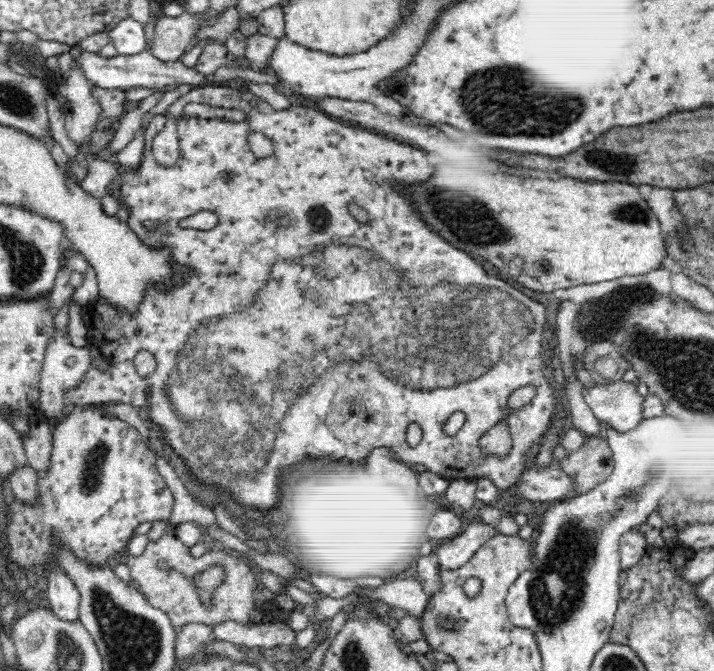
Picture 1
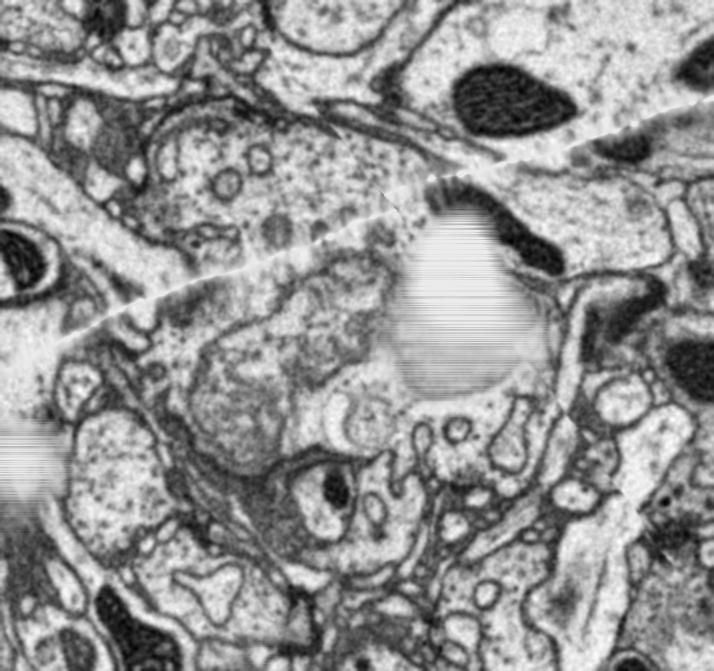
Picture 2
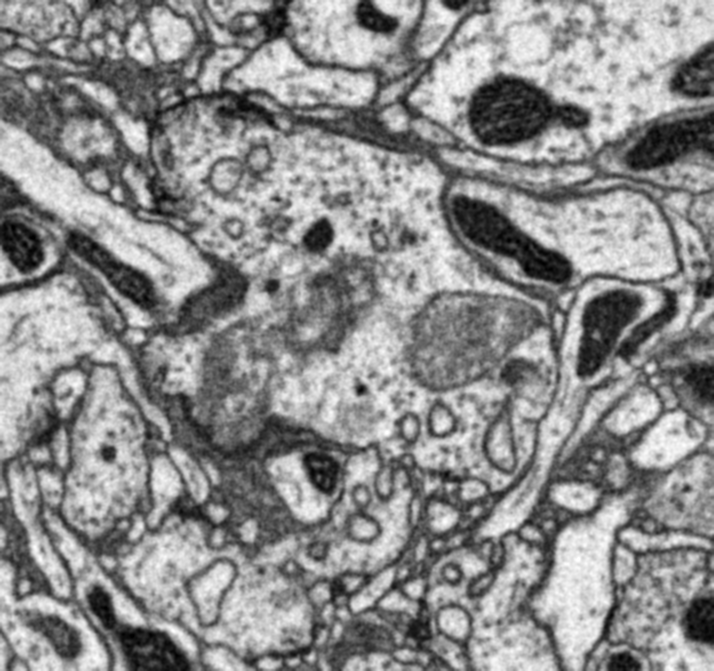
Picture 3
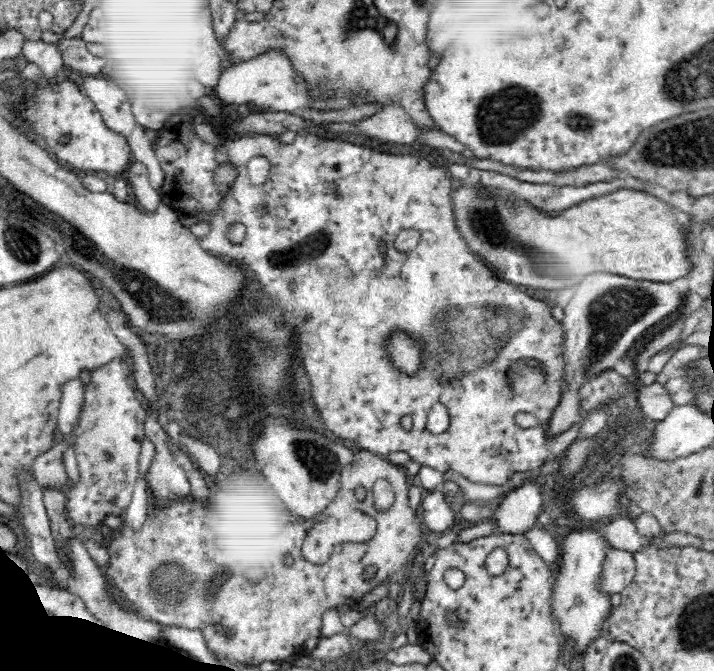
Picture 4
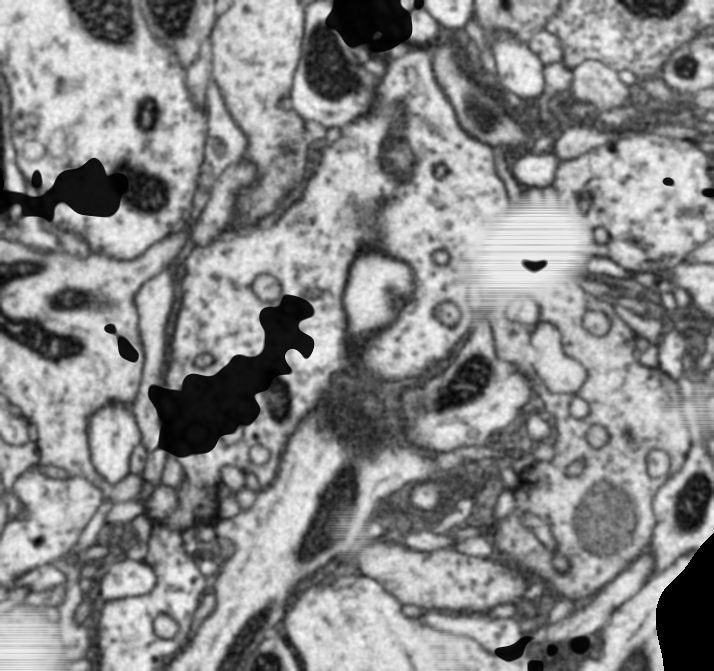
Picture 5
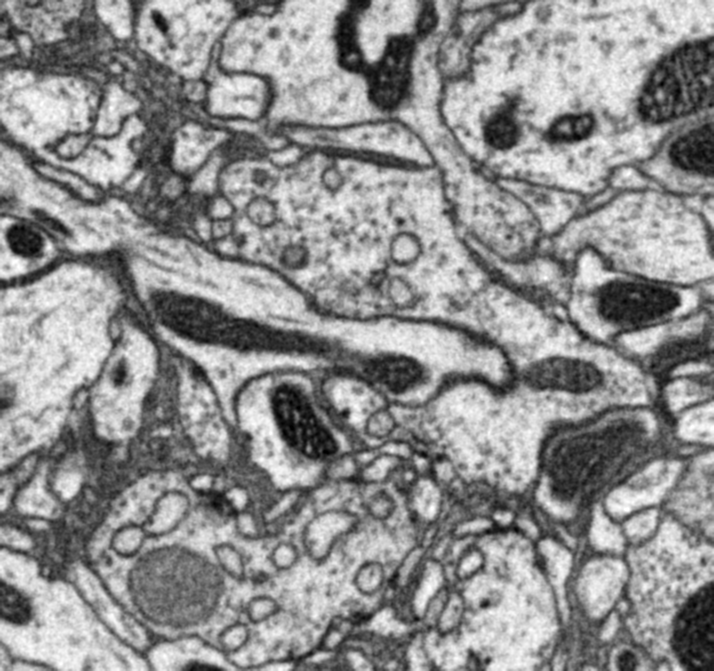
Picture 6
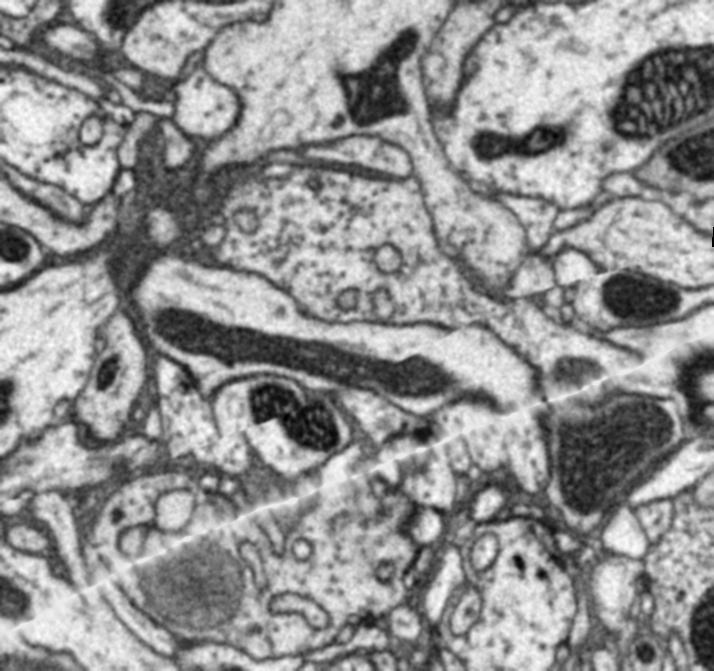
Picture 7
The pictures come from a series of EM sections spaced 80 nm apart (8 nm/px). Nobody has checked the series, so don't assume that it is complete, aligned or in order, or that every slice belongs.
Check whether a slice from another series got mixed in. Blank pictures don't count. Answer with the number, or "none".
none

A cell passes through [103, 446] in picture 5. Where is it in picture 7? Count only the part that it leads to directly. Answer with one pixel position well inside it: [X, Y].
[204, 110]

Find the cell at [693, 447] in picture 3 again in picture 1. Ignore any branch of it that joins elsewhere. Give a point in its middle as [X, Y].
[571, 598]

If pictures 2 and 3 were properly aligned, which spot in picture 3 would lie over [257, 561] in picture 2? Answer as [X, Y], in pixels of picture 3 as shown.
[246, 555]

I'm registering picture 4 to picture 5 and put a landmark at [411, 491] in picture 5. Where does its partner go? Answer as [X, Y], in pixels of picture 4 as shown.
[201, 389]

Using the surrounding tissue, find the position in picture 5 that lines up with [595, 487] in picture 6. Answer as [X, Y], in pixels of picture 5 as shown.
[508, 97]

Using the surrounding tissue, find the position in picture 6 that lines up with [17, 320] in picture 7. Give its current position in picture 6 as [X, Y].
[33, 313]

